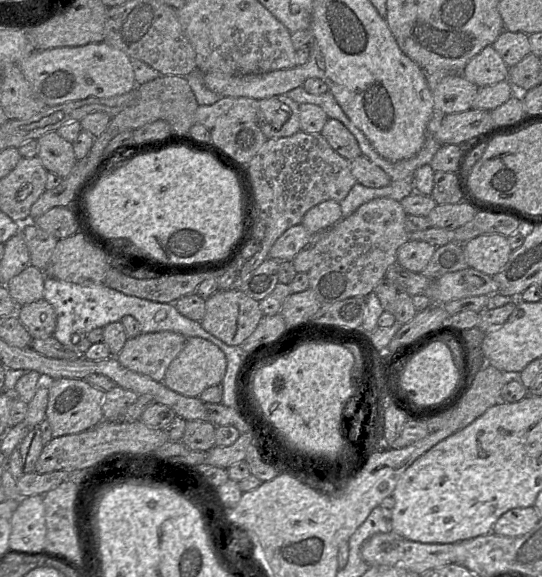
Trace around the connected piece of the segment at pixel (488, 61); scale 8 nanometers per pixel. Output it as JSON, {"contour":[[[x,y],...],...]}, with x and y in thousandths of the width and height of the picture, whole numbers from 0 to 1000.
{"contour":[[[897,80],[865,104],[852,130],[878,149],[895,151],[937,139],[939,116],[908,80]]]}

